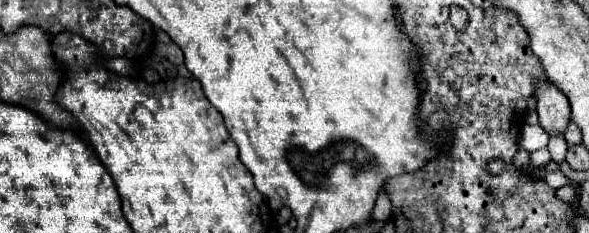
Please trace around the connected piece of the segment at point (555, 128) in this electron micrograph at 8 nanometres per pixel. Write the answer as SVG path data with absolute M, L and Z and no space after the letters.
M536 81L534 97L538 101L536 111L540 117L540 125L550 137L562 135L566 125L570 123L570 105L566 95L550 81Z

